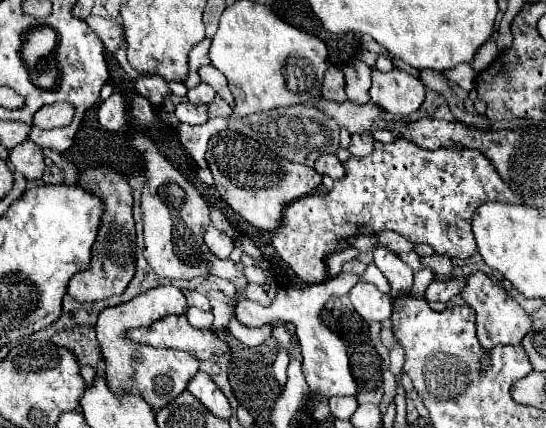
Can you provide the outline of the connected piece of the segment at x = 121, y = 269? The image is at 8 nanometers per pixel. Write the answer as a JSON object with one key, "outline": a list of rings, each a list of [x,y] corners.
{"outline":[[[87,169],[81,173],[79,185],[99,195],[101,201],[105,203],[105,215],[93,247],[91,265],[87,271],[73,275],[67,289],[67,293],[75,301],[83,303],[83,301],[107,299],[111,295],[121,295],[129,285],[135,273],[135,221],[131,213],[131,205],[133,205],[131,187],[127,185],[127,179],[123,175],[117,175],[115,171],[109,169]]]}

